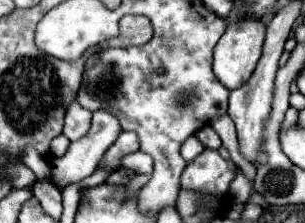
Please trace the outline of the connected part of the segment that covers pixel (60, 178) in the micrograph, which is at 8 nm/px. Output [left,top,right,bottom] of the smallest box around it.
[51,110,121,184]

